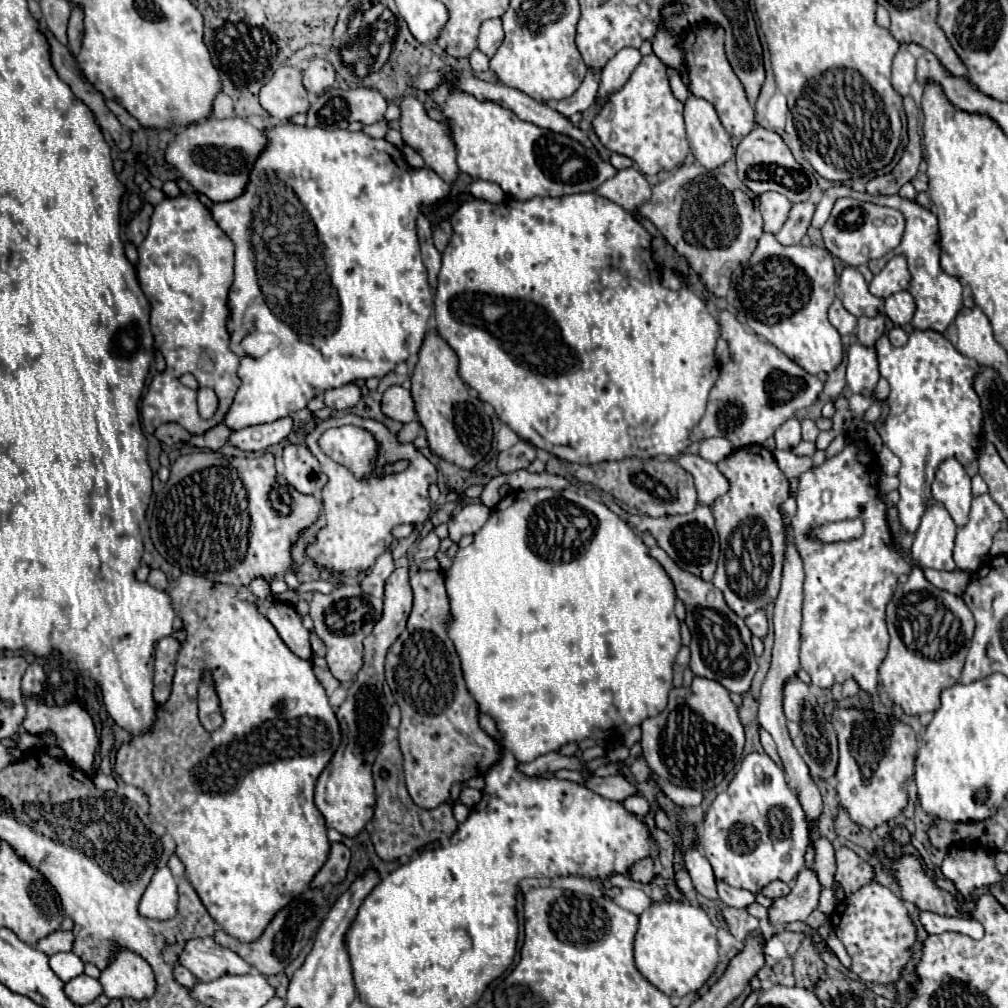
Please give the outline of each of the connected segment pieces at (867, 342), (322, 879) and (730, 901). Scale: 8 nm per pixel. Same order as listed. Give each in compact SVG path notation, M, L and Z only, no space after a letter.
M880 310L876 316L860 316L858 318L858 342L864 346L874 346L874 342L884 334L886 328L886 314Z
M342 842L332 844L326 864L322 866L322 870L312 880L312 888L324 888L326 884L338 886L346 878L348 864L350 864L350 850Z
M716 882L718 884L718 894L720 894L720 900L732 908L746 908L750 904L754 904L756 896L748 890L738 890L738 888L732 888L724 882Z

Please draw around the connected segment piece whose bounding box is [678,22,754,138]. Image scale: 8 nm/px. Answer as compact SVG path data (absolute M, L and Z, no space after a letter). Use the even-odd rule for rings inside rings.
M712 22L694 24L694 32L692 30L686 32L686 36L678 42L678 48L684 52L684 60L686 60L686 68L688 68L688 80L690 80L690 84L688 84L690 92L696 98L708 100L716 108L716 114L718 114L722 126L726 128L726 132L730 136L736 136L736 138L746 136L754 128L754 108L750 108L750 102L748 102L746 92L744 92L744 86L740 84L738 76L734 74L732 66L728 64L728 58L726 58L726 52L724 52L724 30L722 30L722 26L712 24Z

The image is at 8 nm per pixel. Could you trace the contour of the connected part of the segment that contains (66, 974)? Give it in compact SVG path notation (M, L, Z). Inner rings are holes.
M58 952L50 956L50 968L62 982L70 982L72 978L84 972L82 960L74 952Z

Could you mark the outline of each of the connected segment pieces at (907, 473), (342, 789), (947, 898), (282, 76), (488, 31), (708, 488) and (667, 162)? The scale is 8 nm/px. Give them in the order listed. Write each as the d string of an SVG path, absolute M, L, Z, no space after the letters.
M914 330L908 338L908 344L902 348L894 348L884 334L876 342L876 352L878 352L878 364L880 364L880 374L888 380L890 384L890 414L884 418L884 422L876 428L880 434L882 442L902 460L902 468L898 472L900 478L900 502L896 504L898 508L898 518L900 524L904 526L906 532L916 532L920 524L920 516L926 508L926 504L932 500L930 496L930 484L934 480L934 472L938 464L946 458L956 458L964 466L968 466L976 458L976 446L980 442L982 434L982 410L980 410L980 400L972 388L974 374L980 370L978 362L972 358L962 356L950 340L946 340L942 334L934 330Z
M400 558L396 560L396 570L386 584L384 614L380 622L374 626L372 636L364 644L364 668L358 672L356 682L352 682L352 686L348 688L344 704L336 710L342 728L342 744L316 782L314 800L318 810L326 818L328 828L334 828L348 838L358 836L374 816L376 794L372 780L372 764L376 760L376 752L380 750L380 736L386 722L386 708L382 704L384 660L388 648L398 640L400 632L404 632L410 610L412 610L412 588L408 584L408 560Z
M902 856L896 862L886 862L894 868L902 894L900 898L906 902L914 902L920 910L930 910L936 914L948 916L968 916L962 906L944 890L940 890L930 878L924 876L920 862L914 856Z
M278 68L272 80L260 90L260 104L278 122L282 122L282 112L306 112L310 102L302 86L302 72L296 68Z
M492 18L486 20L480 26L480 34L478 34L478 50L482 50L488 58L492 58L496 54L496 50L500 48L500 44L504 42L504 30L502 30L502 20Z
M680 454L676 460L686 472L694 476L698 490L698 504L712 508L716 498L728 492L728 478L718 470L716 464L696 456L696 454Z
M650 54L642 58L626 86L600 108L592 126L608 150L634 160L642 174L662 174L678 168L690 152L682 112L684 104L672 96L662 62Z

